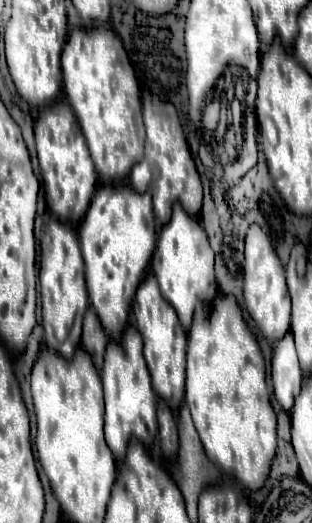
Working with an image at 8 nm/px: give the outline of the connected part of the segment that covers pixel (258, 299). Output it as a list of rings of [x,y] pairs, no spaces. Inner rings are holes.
[[[250,225],[244,249],[244,303],[248,315],[260,327],[264,337],[274,343],[290,329],[290,293],[286,285],[286,271],[272,247],[270,237],[260,225]]]

